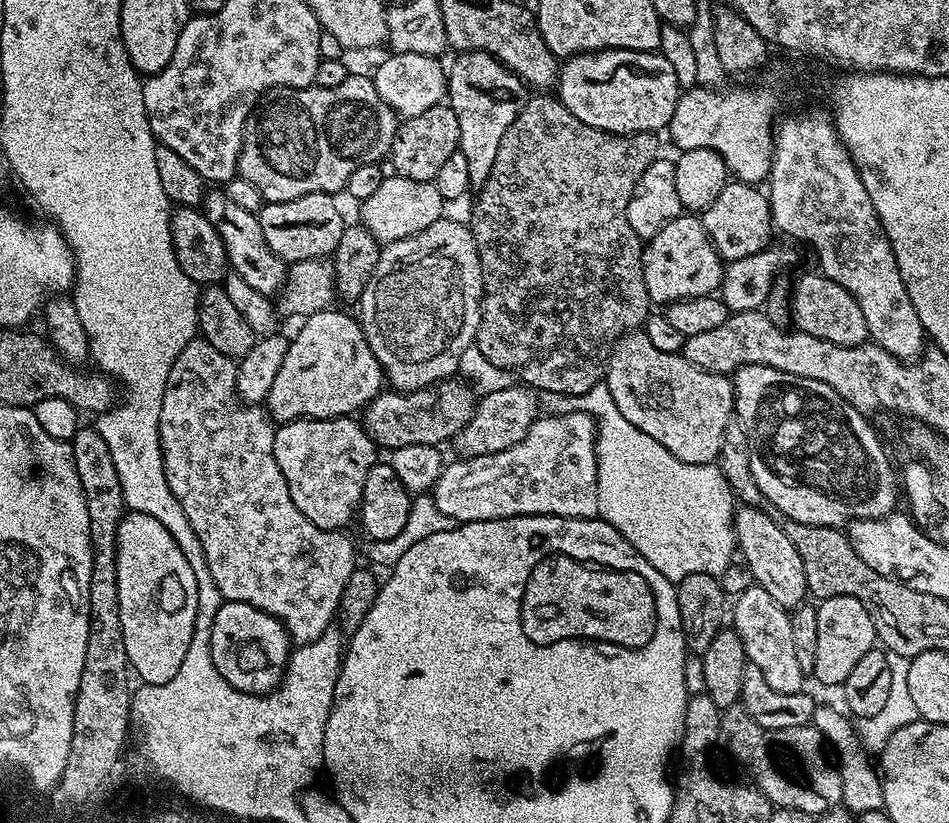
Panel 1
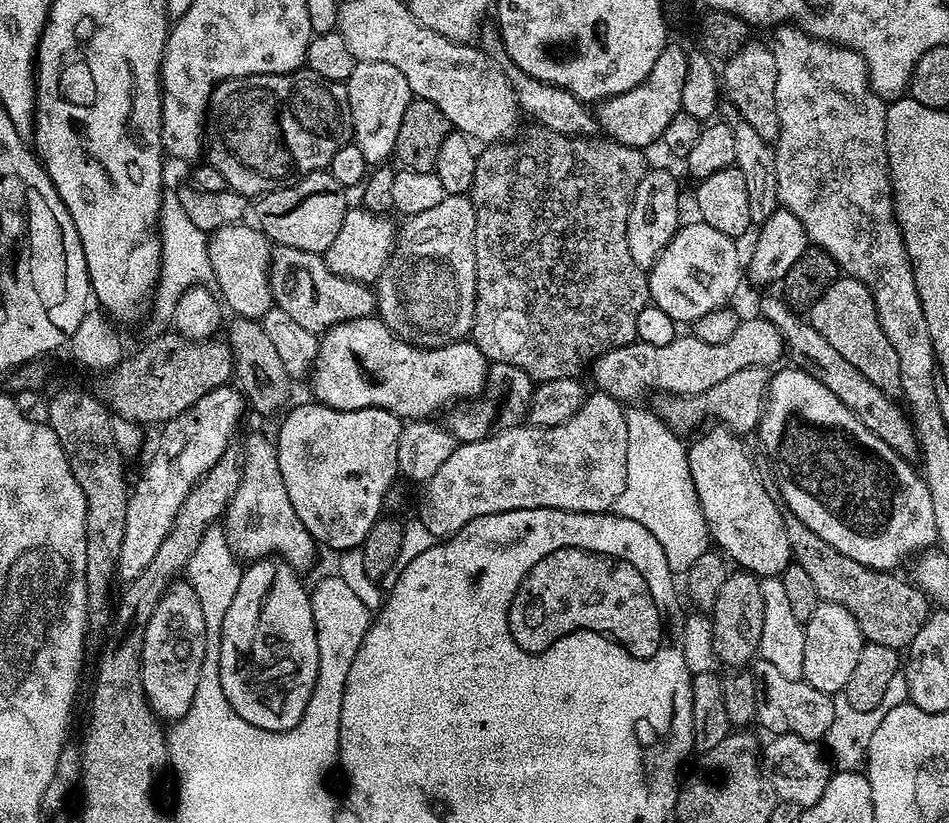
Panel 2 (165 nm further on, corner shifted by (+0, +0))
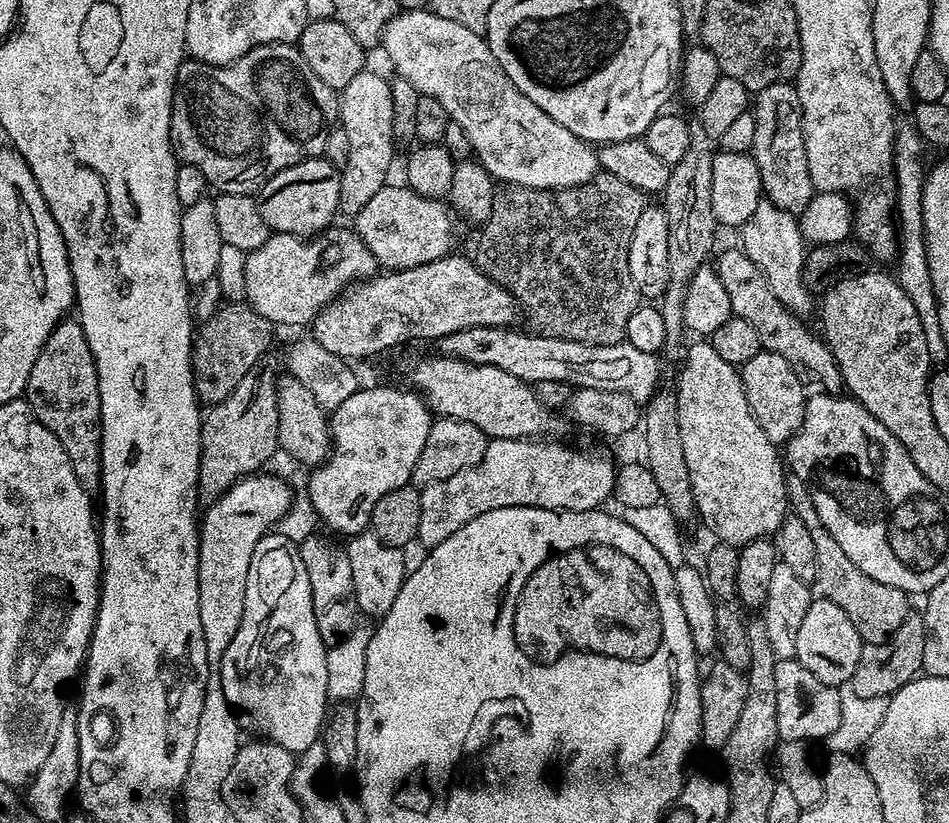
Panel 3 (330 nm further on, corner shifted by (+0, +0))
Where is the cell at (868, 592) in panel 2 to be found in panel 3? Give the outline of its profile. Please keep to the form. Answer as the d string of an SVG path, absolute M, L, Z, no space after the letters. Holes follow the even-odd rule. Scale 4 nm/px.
M789 475L787 482L788 506L791 515L802 518L802 523L810 530L814 542L815 591L823 599L834 602L834 606L840 607L846 613L846 618L854 622L854 630L858 630L860 639L865 644L880 644L883 640L889 640L898 630L898 626L906 622L910 614L909 593L898 590L894 586L886 586L870 578L870 574L862 574L862 570L858 570L858 566L854 566L854 562L846 558L842 546L834 542L834 534L830 534L830 530L822 526L822 518L818 518L818 510L814 510L814 498L810 498L810 490L806 482L802 482L802 478L794 475Z

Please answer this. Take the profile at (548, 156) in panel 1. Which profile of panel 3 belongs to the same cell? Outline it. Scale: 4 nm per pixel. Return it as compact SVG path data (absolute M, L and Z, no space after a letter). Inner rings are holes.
M601 171L590 182L580 184L576 188L549 190L547 188L518 188L504 186L499 189L492 203L492 213L488 223L483 225L480 245L474 255L475 264L488 275L498 286L506 289L515 298L517 305L528 315L527 327L533 333L554 338L566 338L570 342L583 344L623 344L626 340L626 322L630 322L630 314L642 303L640 291L634 286L634 278L630 278L630 238L634 238L634 225L646 207L645 193L639 192L630 182L622 182L622 178L614 178L609 172Z

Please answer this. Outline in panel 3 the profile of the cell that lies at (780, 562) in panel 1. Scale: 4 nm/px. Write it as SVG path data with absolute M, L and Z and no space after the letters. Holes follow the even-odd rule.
M710 342L696 343L700 344L690 345L691 343L689 343L687 345L686 351L682 356L682 363L679 365L679 367L681 366L680 381L674 384L676 409L678 410L678 431L684 435L682 438L682 450L686 453L686 466L690 469L690 486L694 494L694 502L696 503L696 511L699 519L701 521L704 519L705 526L716 535L715 539L725 544L743 546L750 543L751 540L762 540L771 537L782 526L784 517L789 515L786 464L782 459L781 453L780 456L776 453L779 452L777 445L772 444L770 438L766 438L762 426L758 426L758 422L746 402L746 390L740 381L740 373L737 365L725 362L724 359L714 351L714 346Z

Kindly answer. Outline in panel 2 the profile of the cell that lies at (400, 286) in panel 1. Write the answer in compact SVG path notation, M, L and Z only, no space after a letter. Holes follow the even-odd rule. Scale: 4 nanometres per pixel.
M467 195L446 196L438 206L407 217L398 232L396 247L375 282L376 312L393 336L417 348L441 348L465 339L472 331L476 313L476 215Z

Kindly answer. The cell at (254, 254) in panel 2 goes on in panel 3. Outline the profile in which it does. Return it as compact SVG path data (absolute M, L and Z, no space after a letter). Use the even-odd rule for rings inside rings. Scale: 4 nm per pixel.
M329 226L316 236L301 239L285 232L272 232L268 241L258 250L247 253L244 260L244 296L243 299L250 307L262 314L274 326L280 324L311 325L316 316L331 300L336 299L346 288L353 284L369 279L378 272L378 265L374 254L362 242L360 235L351 227L336 228Z

